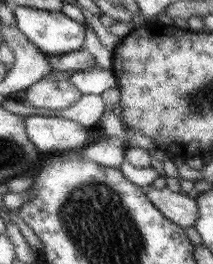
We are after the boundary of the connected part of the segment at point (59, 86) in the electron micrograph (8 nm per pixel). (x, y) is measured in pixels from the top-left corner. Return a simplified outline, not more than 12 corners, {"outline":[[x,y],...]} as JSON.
{"outline":[[39,80],[16,98],[60,112],[82,92],[69,80]]}

